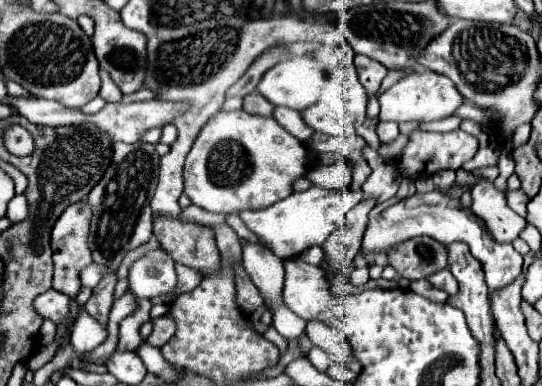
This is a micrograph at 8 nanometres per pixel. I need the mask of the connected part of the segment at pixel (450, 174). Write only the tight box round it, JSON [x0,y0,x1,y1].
[435,171,455,191]

